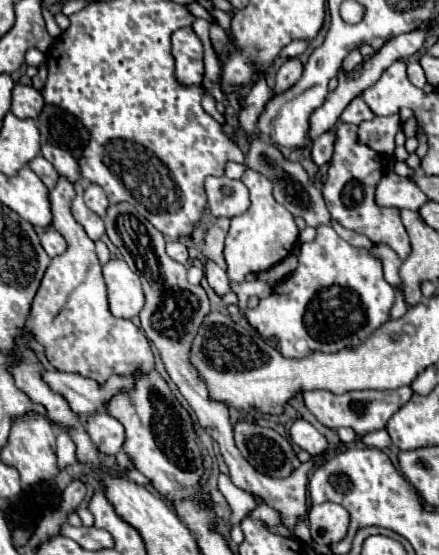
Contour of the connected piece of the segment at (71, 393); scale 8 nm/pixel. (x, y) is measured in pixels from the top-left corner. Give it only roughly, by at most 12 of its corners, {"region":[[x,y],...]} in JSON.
{"region":[[43,372],[81,418],[103,410],[133,378],[111,376],[103,386],[79,374]]}

